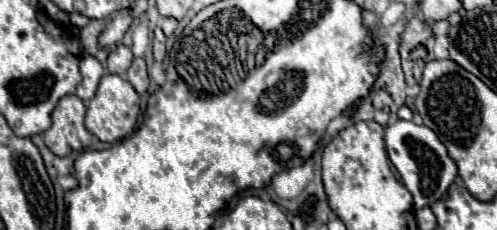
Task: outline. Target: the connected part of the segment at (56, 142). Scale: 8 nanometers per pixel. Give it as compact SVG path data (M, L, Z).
M65 95L51 117L53 125L43 133L43 139L55 155L65 157L91 145L93 135L83 125L85 103L77 95Z

